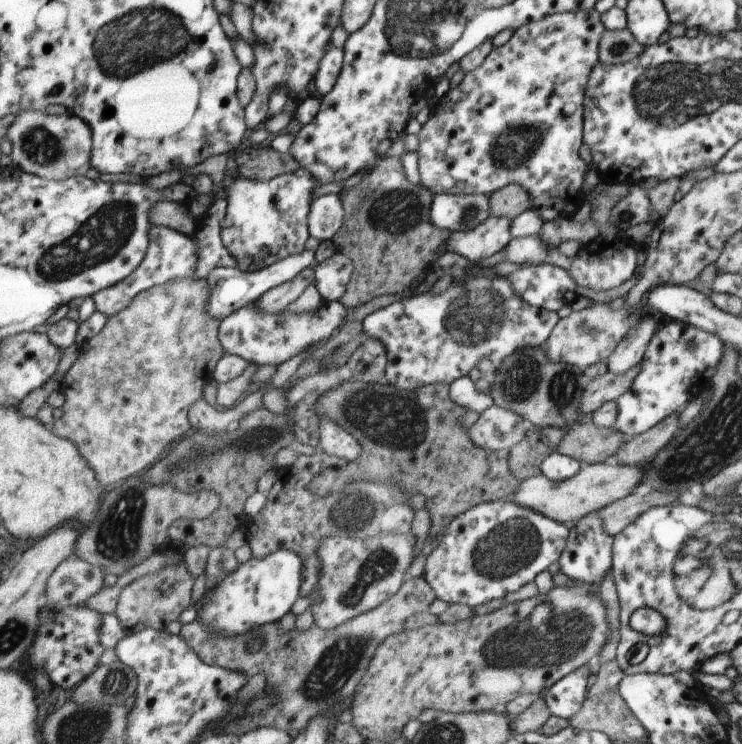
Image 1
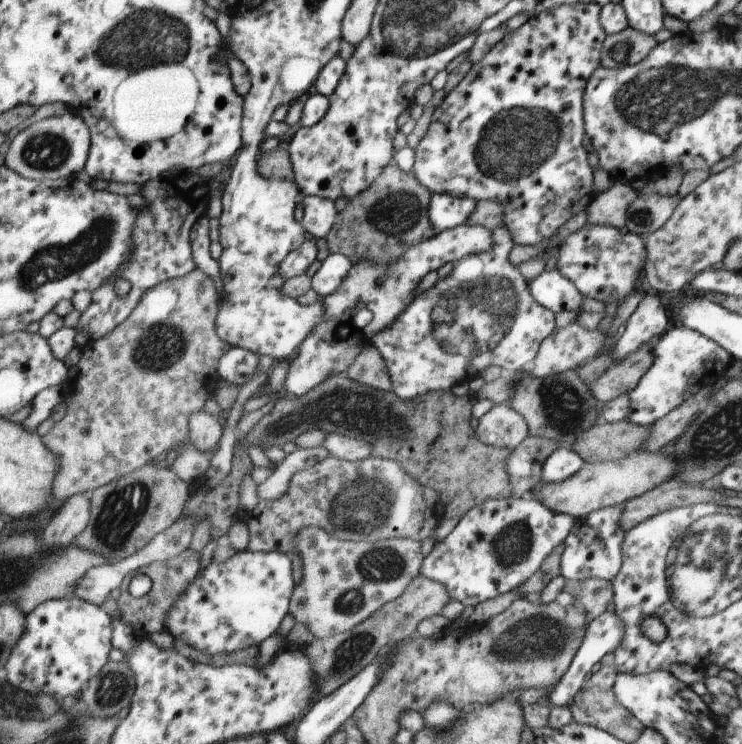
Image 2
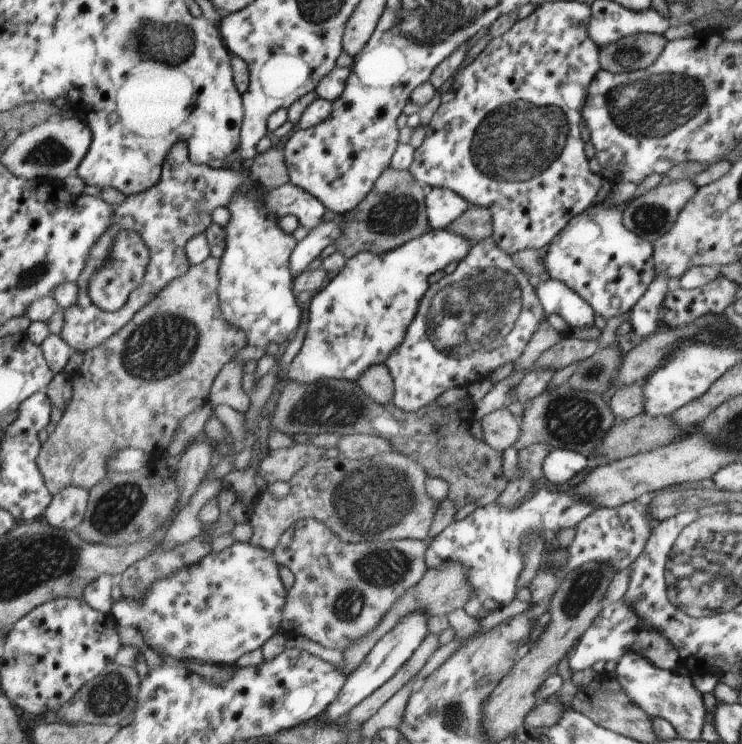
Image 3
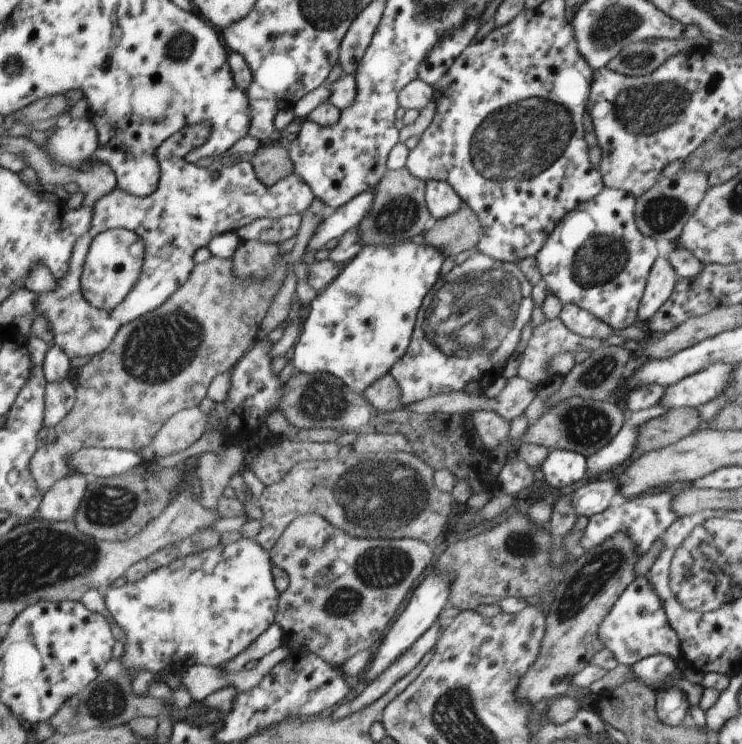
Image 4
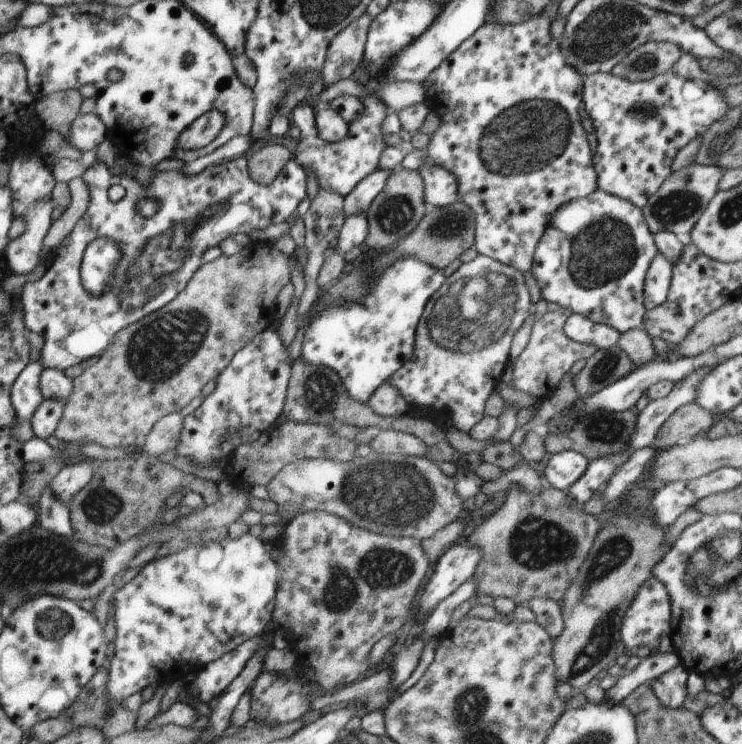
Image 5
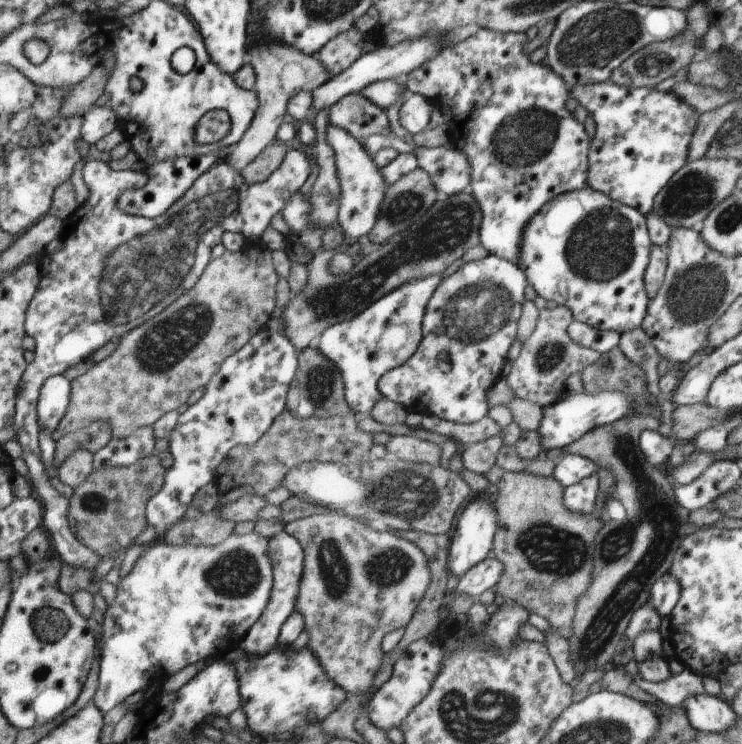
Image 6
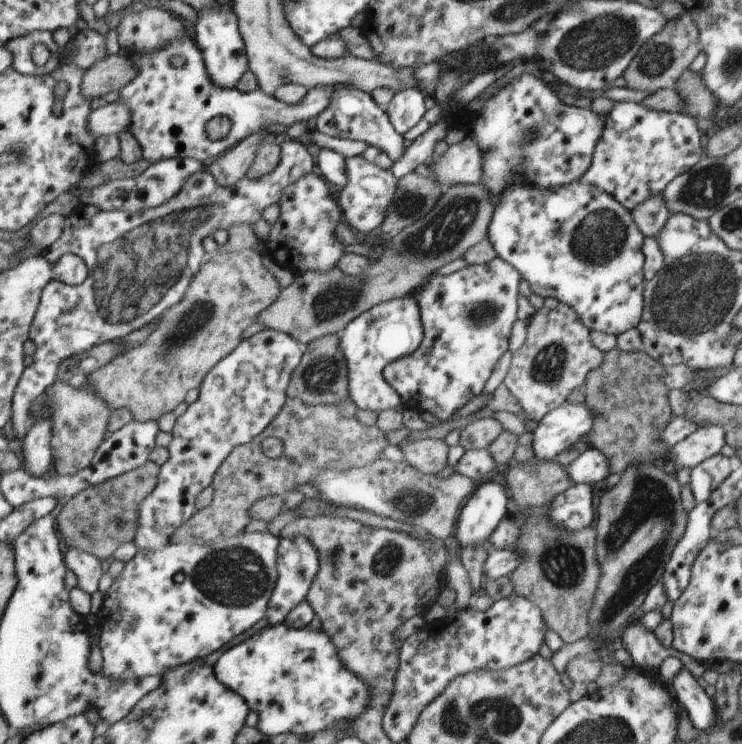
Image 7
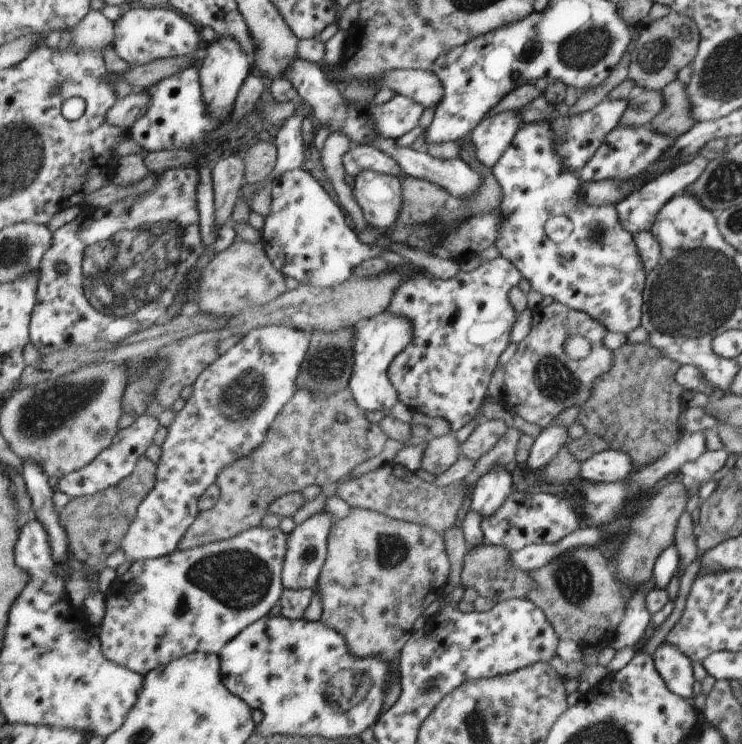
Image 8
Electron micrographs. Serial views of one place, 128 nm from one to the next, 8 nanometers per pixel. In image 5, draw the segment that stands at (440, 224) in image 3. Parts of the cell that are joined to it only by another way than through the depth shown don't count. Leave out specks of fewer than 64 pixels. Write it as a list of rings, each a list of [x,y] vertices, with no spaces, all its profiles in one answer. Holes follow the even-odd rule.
[[[424,163],[418,171],[427,184],[427,201],[430,207],[445,207],[459,197],[458,181],[451,170]]]

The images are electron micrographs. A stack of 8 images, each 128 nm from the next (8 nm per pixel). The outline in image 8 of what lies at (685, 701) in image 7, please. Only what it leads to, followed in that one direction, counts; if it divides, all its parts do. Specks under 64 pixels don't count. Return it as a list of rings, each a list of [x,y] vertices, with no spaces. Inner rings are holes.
[[[663,642],[651,654],[659,675],[666,681],[672,692],[685,699],[693,700],[694,673],[691,658],[686,656],[676,645]]]

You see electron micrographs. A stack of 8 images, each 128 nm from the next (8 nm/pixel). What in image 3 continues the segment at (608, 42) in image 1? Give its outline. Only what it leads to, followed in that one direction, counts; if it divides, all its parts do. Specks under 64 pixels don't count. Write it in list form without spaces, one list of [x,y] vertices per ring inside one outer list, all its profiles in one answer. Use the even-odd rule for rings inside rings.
[[[656,33],[627,36],[600,51],[602,68],[611,73],[648,68],[664,52],[667,44],[666,37]]]

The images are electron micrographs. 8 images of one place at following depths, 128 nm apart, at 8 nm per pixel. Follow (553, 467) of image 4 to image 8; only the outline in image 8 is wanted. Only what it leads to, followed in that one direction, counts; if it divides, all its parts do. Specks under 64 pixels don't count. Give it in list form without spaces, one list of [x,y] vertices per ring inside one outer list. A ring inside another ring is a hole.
[[[608,449],[581,464],[582,480],[614,482],[625,479],[635,470],[632,458],[624,450]]]

